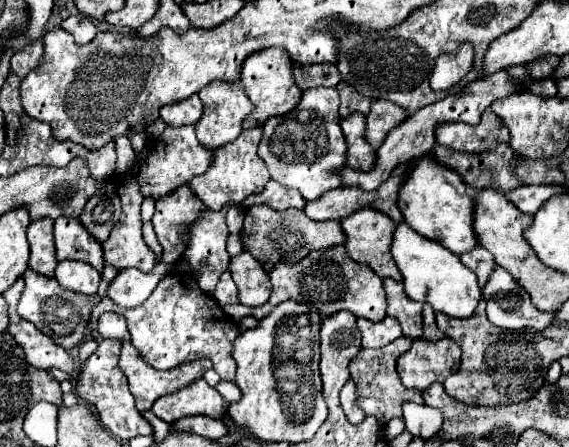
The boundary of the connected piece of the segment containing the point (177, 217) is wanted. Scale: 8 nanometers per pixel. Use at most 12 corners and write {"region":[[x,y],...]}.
{"region":[[189,185],[155,203],[161,261],[185,251],[183,231],[199,217]]}

